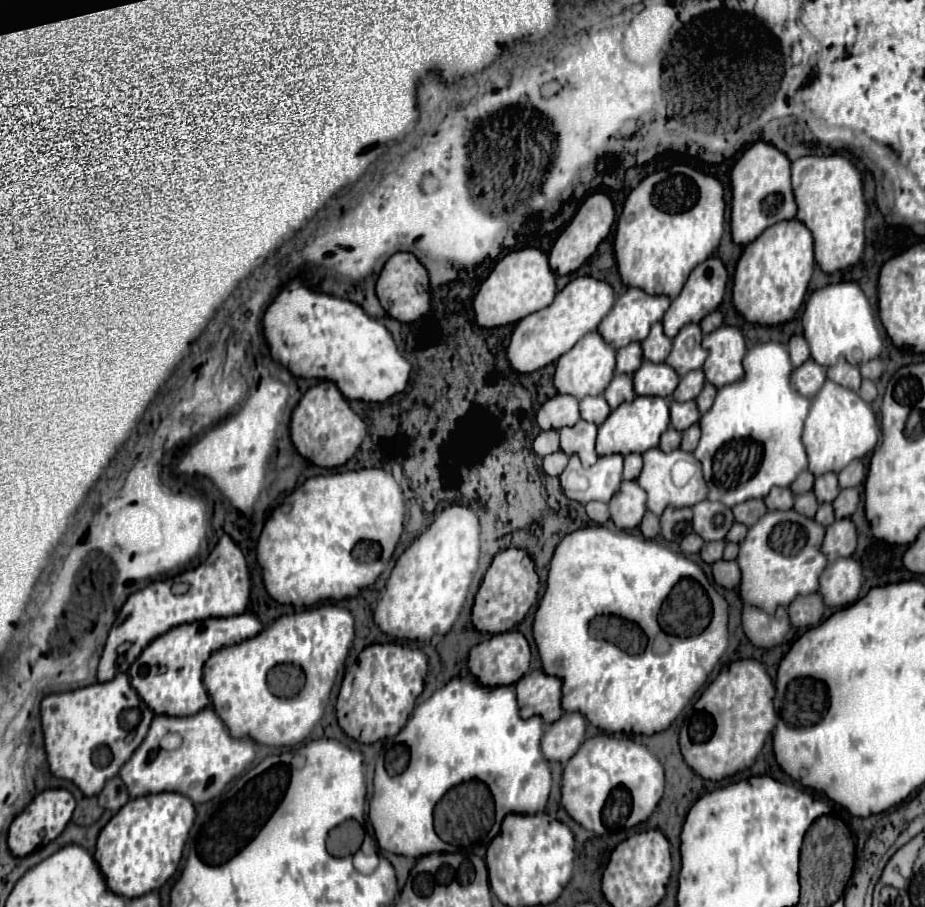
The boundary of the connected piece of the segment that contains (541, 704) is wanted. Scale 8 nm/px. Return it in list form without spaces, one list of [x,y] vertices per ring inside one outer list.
[[[541,669],[527,673],[515,685],[519,715],[529,719],[539,715],[547,725],[561,717],[561,681]]]

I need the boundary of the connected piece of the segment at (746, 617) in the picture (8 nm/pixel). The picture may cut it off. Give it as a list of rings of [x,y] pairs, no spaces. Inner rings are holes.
[[[751,605],[743,607],[743,631],[755,647],[771,649],[779,645],[785,639],[789,627],[791,625],[785,607],[779,607],[773,615],[763,613],[763,609],[755,609]]]

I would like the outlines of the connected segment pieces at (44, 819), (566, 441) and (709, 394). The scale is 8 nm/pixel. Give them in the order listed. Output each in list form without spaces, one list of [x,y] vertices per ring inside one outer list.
[[[47,789],[41,791],[27,807],[23,813],[19,813],[9,829],[9,849],[17,857],[25,857],[33,853],[35,849],[51,843],[69,823],[71,815],[75,809],[75,799],[67,789]]]
[[[577,421],[573,427],[563,427],[559,429],[561,433],[561,451],[567,455],[577,453],[583,467],[589,467],[597,461],[595,453],[595,437],[597,437],[597,427],[587,423],[587,421]]]
[[[705,383],[703,391],[701,391],[701,393],[699,393],[699,397],[695,399],[695,401],[697,401],[697,407],[699,407],[699,411],[701,411],[701,413],[709,411],[709,407],[711,407],[711,405],[713,405],[713,401],[715,401],[715,393],[717,393],[717,387],[715,387],[715,385],[711,385],[711,383]]]

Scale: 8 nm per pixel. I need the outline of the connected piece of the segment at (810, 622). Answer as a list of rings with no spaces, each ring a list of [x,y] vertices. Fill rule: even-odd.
[[[811,593],[807,597],[797,597],[789,605],[789,617],[793,627],[815,627],[821,623],[825,611],[825,603],[819,593]]]

